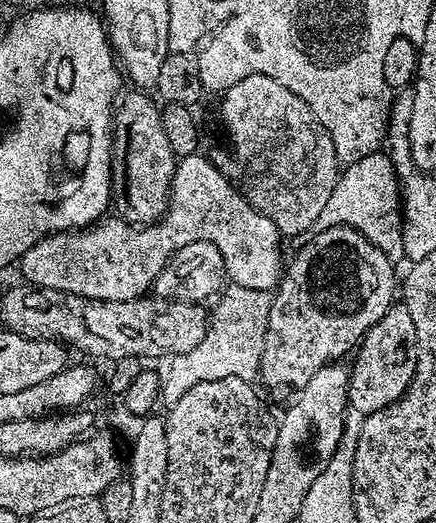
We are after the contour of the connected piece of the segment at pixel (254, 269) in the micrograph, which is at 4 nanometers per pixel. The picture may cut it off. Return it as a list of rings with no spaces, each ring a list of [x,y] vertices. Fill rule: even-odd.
[[[199,152],[191,153],[179,158],[176,162],[176,170],[172,176],[172,187],[168,191],[168,208],[165,209],[163,217],[159,221],[151,224],[145,224],[143,227],[139,225],[131,225],[127,221],[116,215],[108,215],[103,219],[87,226],[85,229],[69,229],[67,231],[53,231],[46,237],[35,241],[31,247],[21,255],[18,262],[18,268],[25,282],[29,285],[37,285],[38,287],[54,287],[54,291],[66,291],[74,295],[82,295],[86,299],[134,299],[135,297],[145,296],[149,289],[153,286],[154,279],[160,274],[160,271],[165,263],[171,258],[172,254],[178,252],[182,247],[186,247],[186,243],[194,243],[195,241],[205,241],[206,243],[214,243],[214,247],[218,247],[218,255],[222,255],[222,263],[224,264],[224,272],[227,280],[233,285],[241,285],[242,287],[250,287],[251,289],[266,289],[271,290],[273,286],[279,282],[282,276],[282,261],[280,265],[280,241],[282,235],[278,231],[278,227],[274,227],[274,223],[270,223],[270,219],[266,219],[266,215],[259,213],[249,201],[244,198],[244,194],[231,180],[228,181],[220,174],[220,169],[212,161],[207,161],[206,158],[200,157]]]

